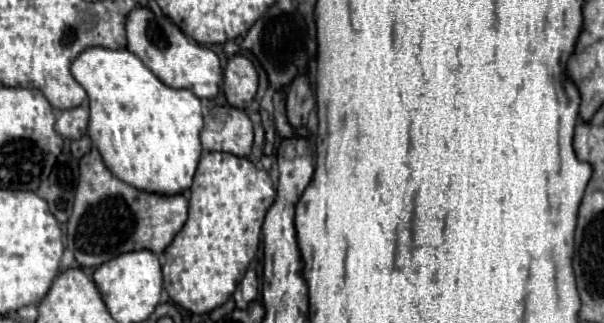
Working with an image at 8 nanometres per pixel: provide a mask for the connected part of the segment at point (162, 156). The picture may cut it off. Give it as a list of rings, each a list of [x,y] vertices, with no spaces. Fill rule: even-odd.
[[[88,48],[72,62],[72,76],[88,92],[90,100],[90,124],[88,136],[98,148],[104,164],[114,176],[126,180],[126,184],[142,192],[158,192],[162,196],[176,196],[190,188],[198,160],[200,160],[200,130],[202,130],[202,106],[200,98],[186,88],[170,88],[162,84],[138,56],[128,50]]]

